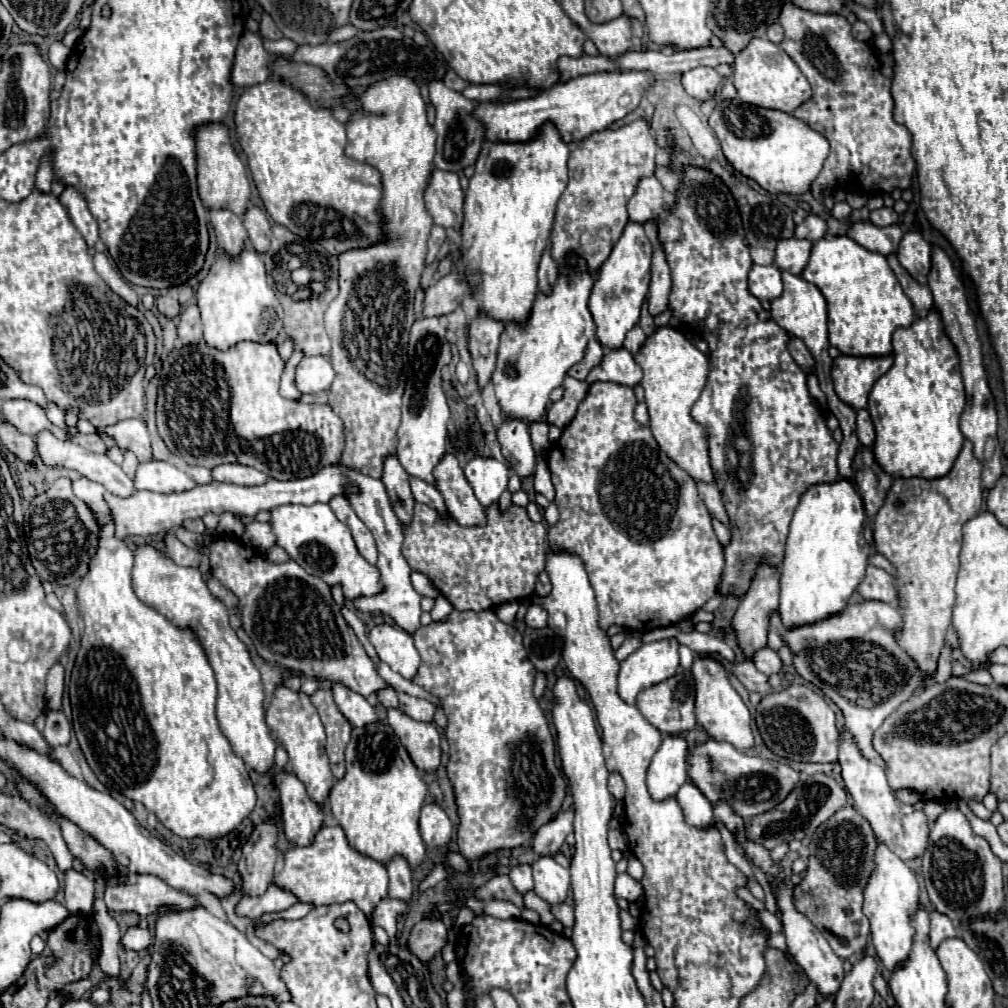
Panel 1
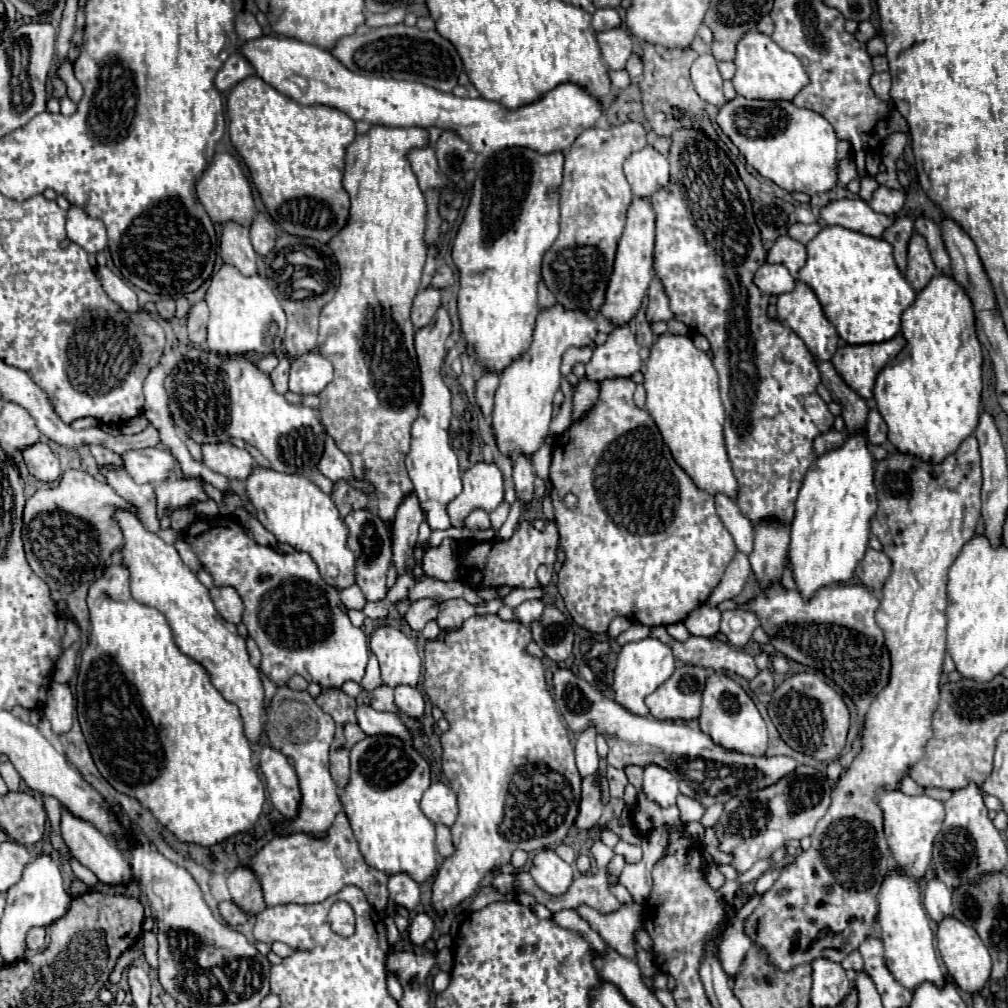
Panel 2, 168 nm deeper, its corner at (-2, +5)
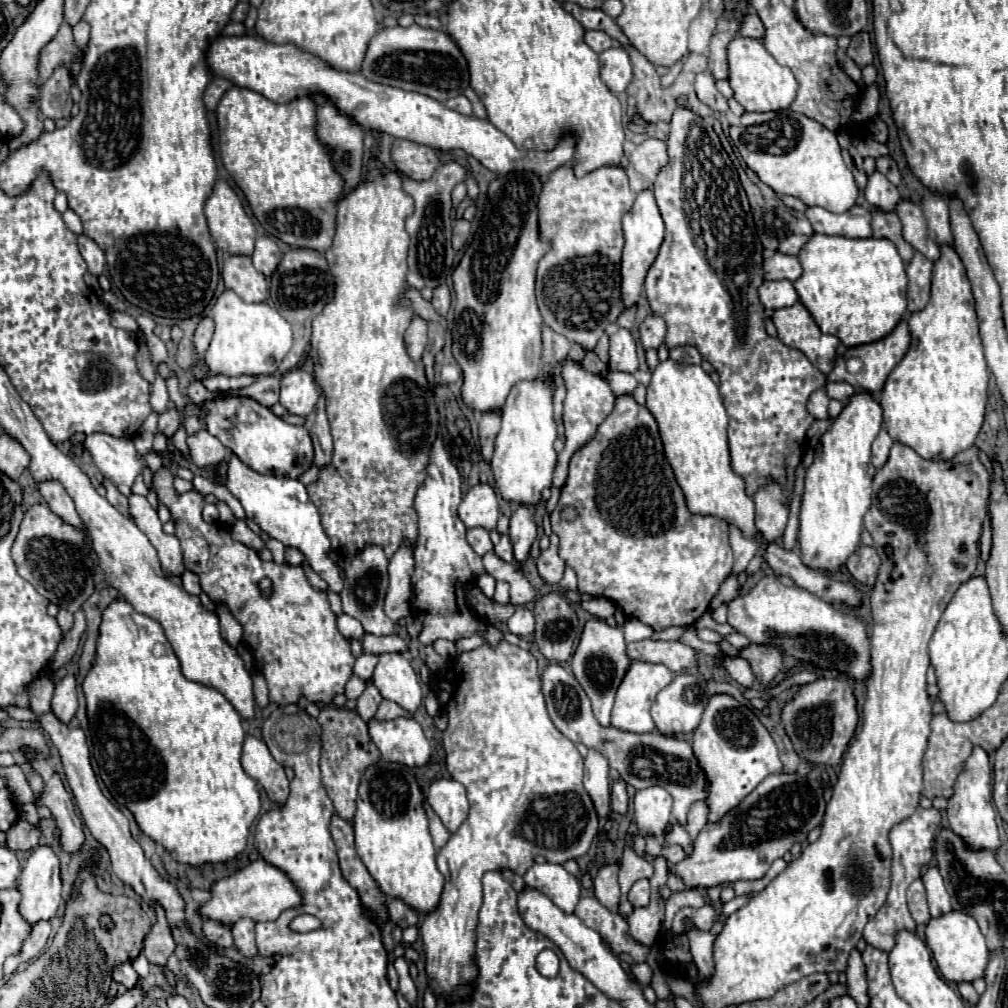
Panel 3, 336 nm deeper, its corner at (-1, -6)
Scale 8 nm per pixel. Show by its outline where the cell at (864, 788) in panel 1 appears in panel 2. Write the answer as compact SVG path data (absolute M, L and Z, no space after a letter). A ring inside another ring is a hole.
M884 787L876 791L876 803L884 815L884 833L886 833L886 841L892 851L894 861L902 865L916 879L922 879L932 861L934 837L938 835L944 821L944 805L928 795L908 797L896 789L890 791Z

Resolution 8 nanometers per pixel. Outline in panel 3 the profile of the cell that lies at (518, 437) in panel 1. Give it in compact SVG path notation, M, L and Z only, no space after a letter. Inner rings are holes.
M517 506L513 516L511 516L509 538L511 538L511 544L513 544L515 560L519 564L523 564L527 560L535 536L537 536L537 530L535 530L535 522L533 522L531 510L527 506Z

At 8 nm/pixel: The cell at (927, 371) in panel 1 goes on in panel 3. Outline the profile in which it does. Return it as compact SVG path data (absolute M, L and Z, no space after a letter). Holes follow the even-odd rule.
M941 246L941 256L935 260L929 304L921 312L911 314L907 322L911 330L911 348L889 374L881 392L883 422L893 440L911 446L919 456L927 460L949 460L957 452L973 446L983 424L989 384L989 368L983 356L971 282L959 254L951 246Z

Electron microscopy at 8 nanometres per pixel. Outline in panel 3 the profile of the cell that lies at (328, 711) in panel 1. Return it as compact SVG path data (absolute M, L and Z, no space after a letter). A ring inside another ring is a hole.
M323 706L319 716L317 716L317 722L321 726L321 760L319 760L319 766L321 766L323 786L329 794L329 798L333 800L335 814L341 816L343 820L351 822L355 816L357 788L359 788L359 782L363 778L363 770L367 770L367 766L373 766L375 762L379 762L381 754L369 738L367 722L363 718L359 718L357 712L349 712L345 708L337 708L337 706Z

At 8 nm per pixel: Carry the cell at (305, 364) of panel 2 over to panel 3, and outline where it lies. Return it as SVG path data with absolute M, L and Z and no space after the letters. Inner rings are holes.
M291 370L281 378L279 404L297 416L307 416L319 398L319 388L313 376L305 370Z

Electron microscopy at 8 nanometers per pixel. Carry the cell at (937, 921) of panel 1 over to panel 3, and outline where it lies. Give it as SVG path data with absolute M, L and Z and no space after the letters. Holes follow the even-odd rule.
M929 866L921 880L923 880L925 890L927 890L927 902L929 902L931 916L935 918L935 916L949 912L951 910L951 898L945 890L945 884L943 884L943 878L941 878L937 866Z

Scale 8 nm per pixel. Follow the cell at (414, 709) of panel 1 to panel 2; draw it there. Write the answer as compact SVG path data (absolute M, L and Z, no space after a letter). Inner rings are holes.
M398 685L394 689L396 705L400 711L404 711L410 717L422 717L424 715L424 697L416 687L408 685Z

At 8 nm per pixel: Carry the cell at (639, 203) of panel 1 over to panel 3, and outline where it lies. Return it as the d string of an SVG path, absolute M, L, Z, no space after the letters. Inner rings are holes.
M647 138L627 156L627 176L633 192L651 188L661 166L667 164L667 144L659 138Z

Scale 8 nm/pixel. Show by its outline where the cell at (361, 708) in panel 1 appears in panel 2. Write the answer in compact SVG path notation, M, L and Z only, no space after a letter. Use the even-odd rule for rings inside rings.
M358 705L356 719L366 735L394 735L400 739L410 737L410 731L394 713L380 713L374 711L370 705Z

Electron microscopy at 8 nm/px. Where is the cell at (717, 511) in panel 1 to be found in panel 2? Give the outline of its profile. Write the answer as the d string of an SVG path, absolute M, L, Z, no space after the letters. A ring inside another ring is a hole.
M716 493L714 499L716 499L718 517L722 519L722 523L726 525L726 529L734 537L736 547L742 553L748 555L752 551L752 523L740 513L740 509L736 507L736 503L728 495Z

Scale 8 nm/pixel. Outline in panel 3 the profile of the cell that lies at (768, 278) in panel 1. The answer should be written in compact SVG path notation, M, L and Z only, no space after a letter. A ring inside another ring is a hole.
M777 280L777 282L763 282L759 288L759 298L761 304L769 310L779 310L793 306L799 296L789 280Z

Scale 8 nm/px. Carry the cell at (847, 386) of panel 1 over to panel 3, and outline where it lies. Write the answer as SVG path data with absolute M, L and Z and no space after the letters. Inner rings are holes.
M901 320L885 338L881 338L881 340L877 340L877 342L871 342L871 344L861 344L861 346L849 348L843 358L836 359L835 368L831 370L831 374L827 376L827 380L829 380L829 382L851 382L854 388L867 390L867 392L871 392L871 394L879 394L879 392L883 390L883 384L885 384L889 372L899 364L899 360L905 356L907 350L909 350L909 328L907 328L907 322ZM849 356L861 358L861 362L863 362L861 372L857 372L857 374L847 372L845 362L847 362Z

